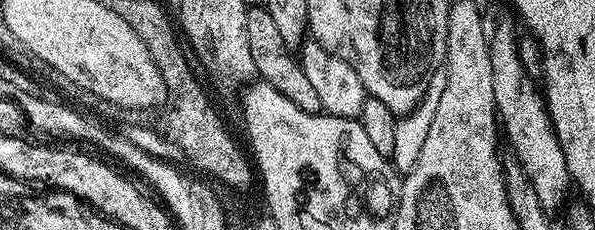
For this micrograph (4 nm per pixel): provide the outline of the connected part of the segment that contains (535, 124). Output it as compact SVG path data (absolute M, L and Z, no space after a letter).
M511 21L497 22L489 37L497 120L505 134L506 144L508 141L515 152L514 160L525 171L529 183L533 183L533 192L541 207L548 211L562 210L569 201L567 192L572 192L573 189L569 167L565 163L565 151L561 151L561 143L557 143L555 128L549 119L547 102L540 86L522 66L521 55L518 53L520 38L515 35L516 22Z

